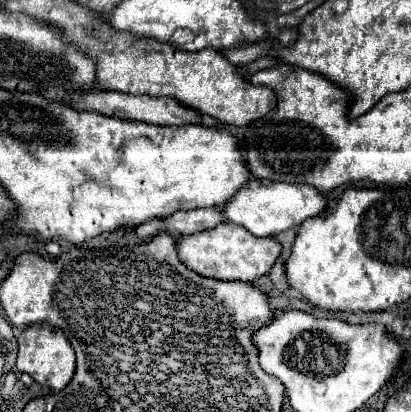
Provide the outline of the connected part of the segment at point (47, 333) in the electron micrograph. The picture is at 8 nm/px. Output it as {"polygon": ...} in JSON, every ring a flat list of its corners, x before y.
{"polygon":[[49,324,43,326,29,326,21,332,19,336,19,352,17,352,17,368,21,372,27,372,37,384,51,388,53,392,63,390,71,378,75,376,77,360,75,360,75,350,63,330,53,328]]}

